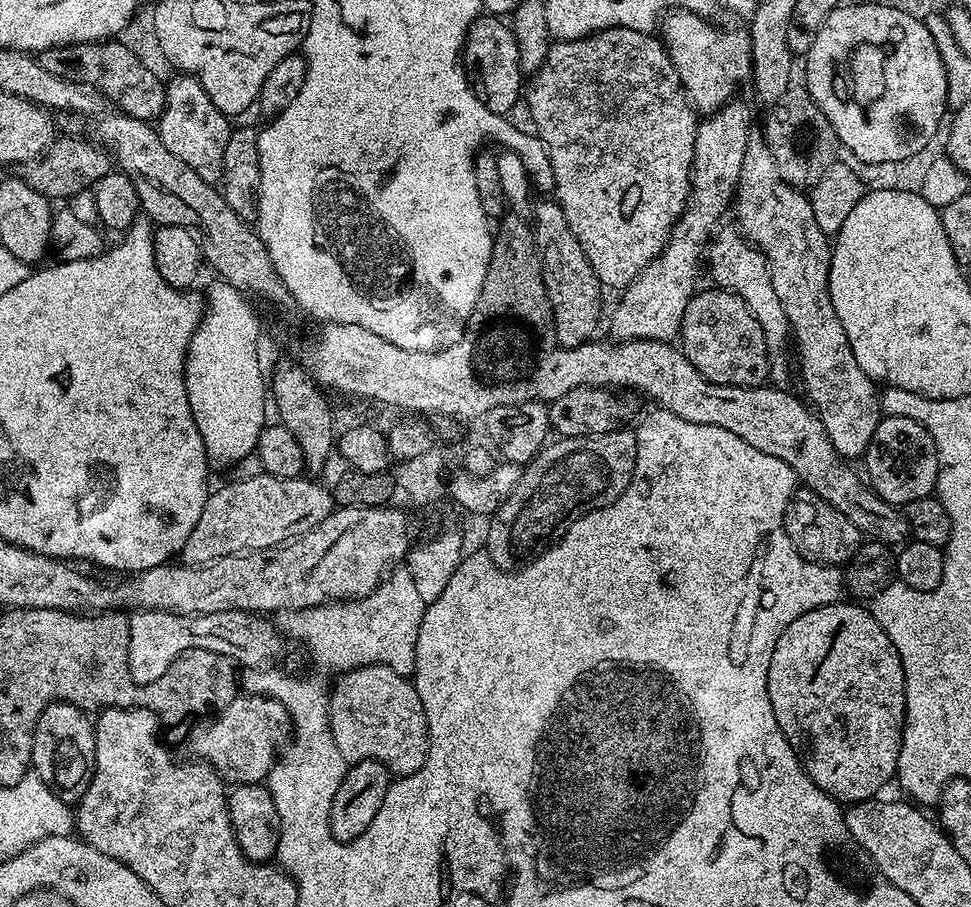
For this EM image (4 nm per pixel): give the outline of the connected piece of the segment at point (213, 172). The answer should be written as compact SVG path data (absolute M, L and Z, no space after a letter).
M176 74L166 84L165 109L158 118L158 131L162 143L173 152L198 178L202 178L213 186L219 185L224 178L224 159L226 158L226 142L230 142L230 134L234 128L229 117L210 102L210 98L191 76Z

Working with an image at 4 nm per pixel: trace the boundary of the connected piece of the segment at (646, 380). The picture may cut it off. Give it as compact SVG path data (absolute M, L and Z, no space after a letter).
M633 341L631 346L616 346L620 348L607 348L604 344L596 343L580 344L576 348L549 349L542 354L544 356L534 370L532 385L541 401L551 404L575 387L608 386L611 380L620 380L624 376L625 382L632 387L629 389L651 392L660 403L657 405L665 412L689 418L711 417L708 415L712 412L712 400L704 389L705 381L679 347L659 341Z

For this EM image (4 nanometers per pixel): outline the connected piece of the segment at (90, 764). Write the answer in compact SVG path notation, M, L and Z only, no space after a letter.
M54 703L48 704L46 710L38 718L36 729L32 735L32 762L31 767L35 775L42 782L46 782L62 797L65 804L75 805L84 796L84 792L92 782L92 775L96 772L96 730L93 721L89 718L85 709L75 708L72 704Z

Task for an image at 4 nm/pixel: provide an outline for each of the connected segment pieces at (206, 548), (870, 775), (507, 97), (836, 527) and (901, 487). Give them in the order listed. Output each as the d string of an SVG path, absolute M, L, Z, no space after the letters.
M259 475L224 484L209 495L198 526L190 530L190 538L183 546L185 565L209 565L226 555L256 552L283 544L297 533L316 528L334 511L333 493L320 484L305 478L283 480Z
M837 602L835 604L822 604L819 608L802 614L802 618L794 618L790 626L778 638L774 646L774 658L770 658L770 670L768 671L768 693L770 694L770 706L774 710L774 718L778 718L778 726L782 734L790 742L790 746L796 751L804 772L817 786L837 802L857 802L875 798L880 790L888 788L890 781L896 775L896 765L901 763L900 750L904 743L904 667L900 661L900 655L896 647L890 642L886 630L876 617L863 603Z
M480 14L468 25L467 31L464 32L464 41L462 43L462 67L464 75L468 78L468 83L472 85L472 90L483 104L491 110L491 112L499 112L501 114L511 113L511 108L515 106L516 99L521 99L522 88L520 92L520 79L522 73L520 71L520 55L518 54L518 46L516 39L512 33L511 27L507 23L504 24L499 15L496 14Z
M807 490L797 491L789 500L784 515L784 529L788 531L790 542L794 542L798 554L811 564L843 566L862 543L862 533L856 529L854 522L850 522L850 518L846 518L846 514Z
M884 416L876 428L867 460L868 472L872 475L871 487L887 504L903 506L923 496L933 495L938 478L938 453L934 438L928 429L920 425L920 421Z

